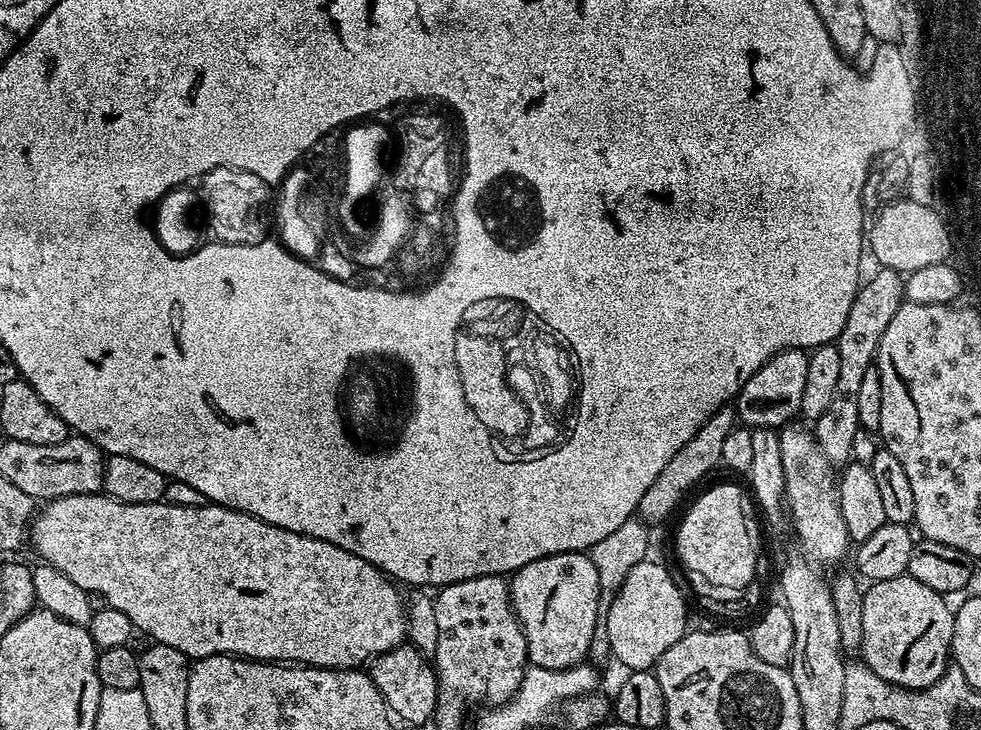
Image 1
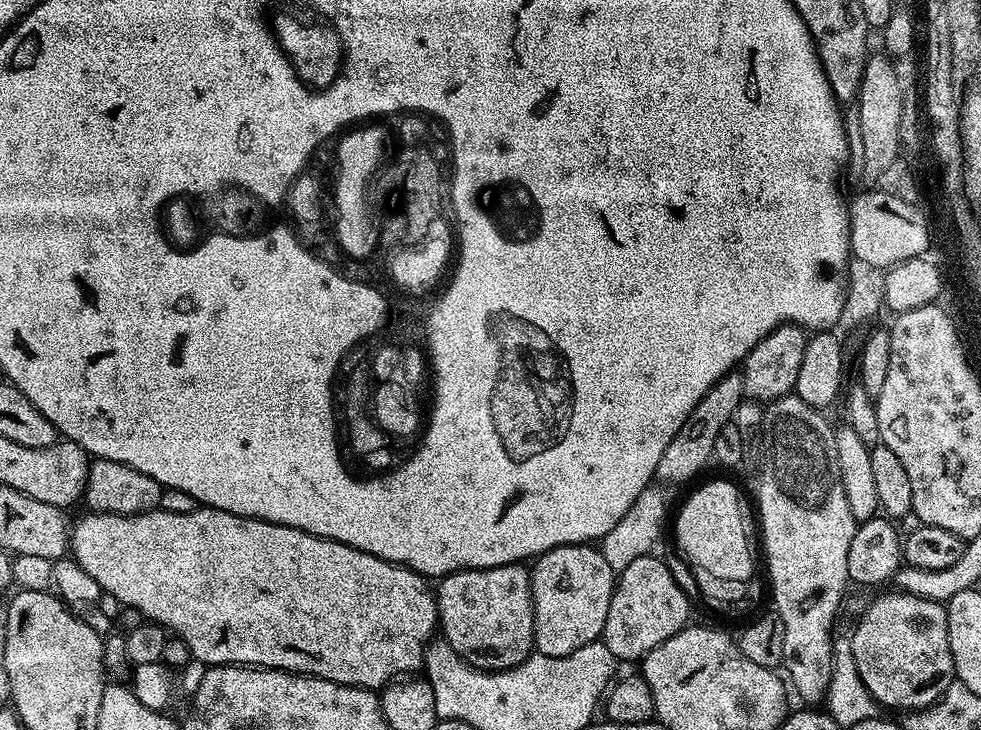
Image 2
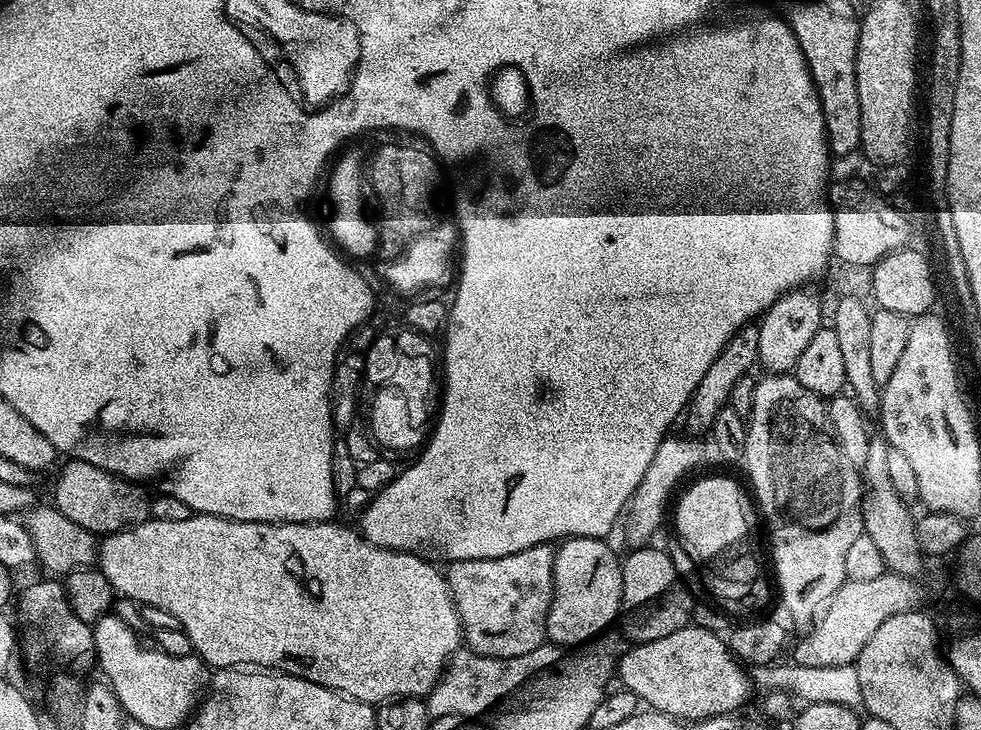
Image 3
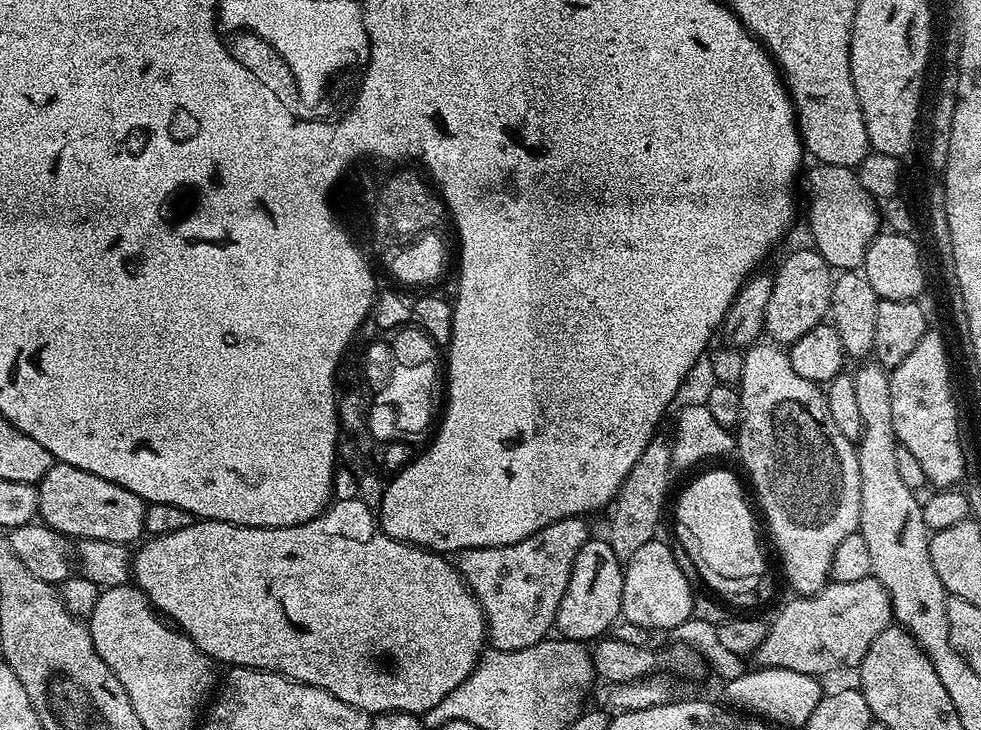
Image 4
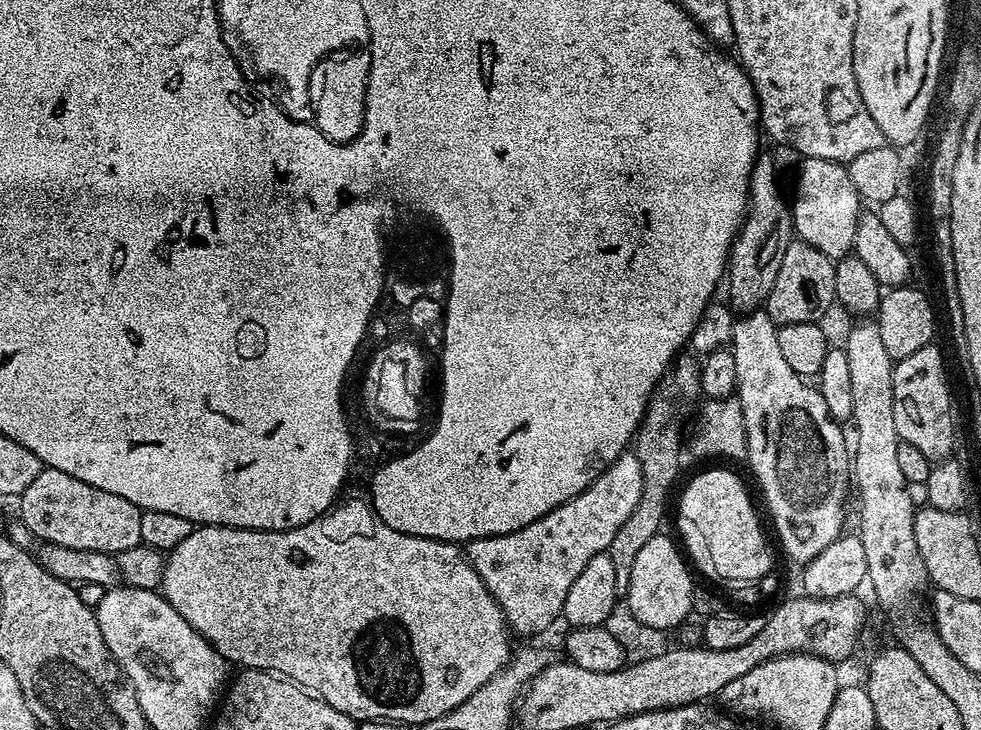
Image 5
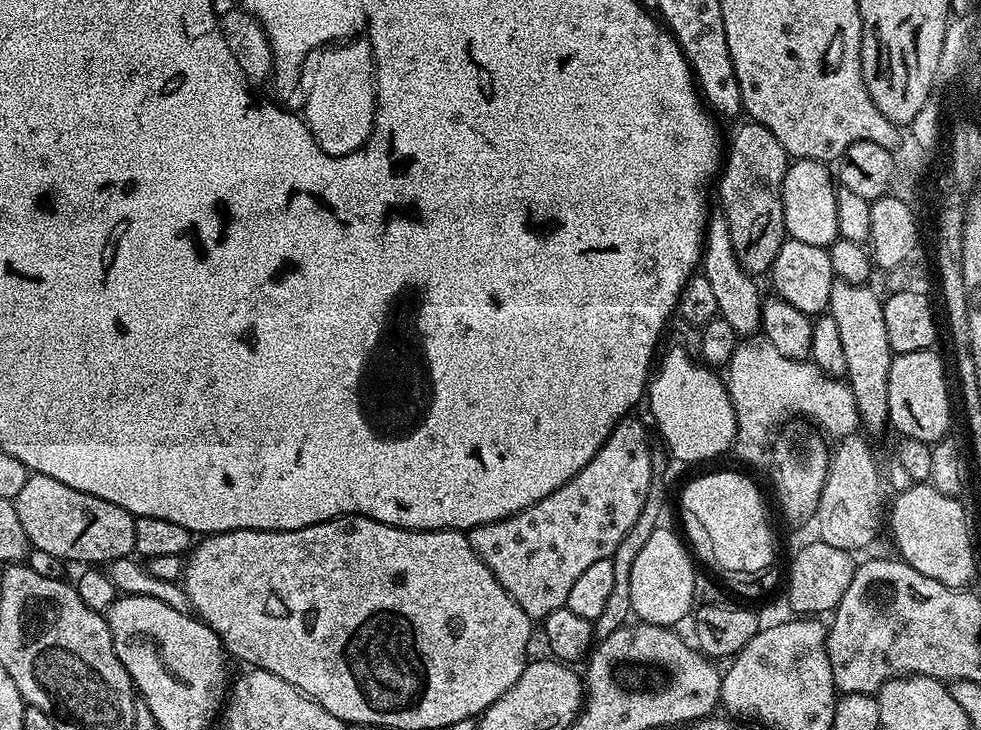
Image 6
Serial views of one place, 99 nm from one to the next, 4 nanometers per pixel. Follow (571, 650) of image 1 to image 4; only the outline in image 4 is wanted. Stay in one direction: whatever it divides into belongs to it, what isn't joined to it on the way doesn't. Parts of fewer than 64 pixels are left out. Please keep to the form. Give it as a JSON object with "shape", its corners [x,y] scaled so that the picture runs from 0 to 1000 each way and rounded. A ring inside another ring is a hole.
{"shape":[[[599,738],[585,764],[581,797],[569,830],[566,864],[576,877],[603,879],[615,873],[633,848],[635,796],[636,773],[627,762],[619,738]]]}

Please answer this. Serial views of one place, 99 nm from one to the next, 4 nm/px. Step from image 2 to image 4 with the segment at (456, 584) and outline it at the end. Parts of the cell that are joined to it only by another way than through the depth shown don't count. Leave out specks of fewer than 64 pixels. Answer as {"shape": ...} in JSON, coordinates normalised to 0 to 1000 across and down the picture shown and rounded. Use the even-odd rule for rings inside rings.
{"shape":[[[578,707],[520,748],[473,751],[464,758],[465,778],[493,838],[495,877],[501,886],[517,893],[536,890],[536,885],[544,885],[564,864],[585,764],[601,738],[599,715]]]}

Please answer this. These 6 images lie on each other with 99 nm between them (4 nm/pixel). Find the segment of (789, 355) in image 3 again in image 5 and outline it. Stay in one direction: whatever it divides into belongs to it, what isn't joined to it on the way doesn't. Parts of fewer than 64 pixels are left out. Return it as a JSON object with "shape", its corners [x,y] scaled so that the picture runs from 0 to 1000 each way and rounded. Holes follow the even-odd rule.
{"shape":[[[814,326],[808,327],[807,334],[801,337],[793,382],[789,385],[789,397],[785,397],[781,412],[783,434],[793,447],[839,440],[839,433],[853,415],[851,367],[851,360],[842,348],[838,348],[838,342],[830,342],[830,337]]]}

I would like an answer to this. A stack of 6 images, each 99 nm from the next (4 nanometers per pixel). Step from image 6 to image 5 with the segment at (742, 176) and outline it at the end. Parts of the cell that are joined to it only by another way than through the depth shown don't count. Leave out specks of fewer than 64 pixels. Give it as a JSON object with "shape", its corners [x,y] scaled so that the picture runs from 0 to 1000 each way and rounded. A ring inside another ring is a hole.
{"shape":[[[772,218],[767,247],[762,252],[762,288],[758,292],[754,316],[746,330],[740,368],[740,411],[751,429],[772,426],[782,412],[785,397],[789,397],[789,385],[793,382],[793,370],[797,366],[801,337],[805,337],[808,327],[807,288],[801,268],[799,274],[798,266],[795,264],[791,225],[787,219]]]}

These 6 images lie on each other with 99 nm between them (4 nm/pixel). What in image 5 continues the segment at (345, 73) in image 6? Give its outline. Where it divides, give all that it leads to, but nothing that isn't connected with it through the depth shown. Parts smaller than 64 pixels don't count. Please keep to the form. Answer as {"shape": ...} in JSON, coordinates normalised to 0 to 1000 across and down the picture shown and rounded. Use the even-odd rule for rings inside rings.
{"shape":[[[367,63],[350,66],[327,79],[316,101],[316,153],[322,158],[322,177],[337,197],[356,197],[371,175],[378,78],[378,70]]]}

